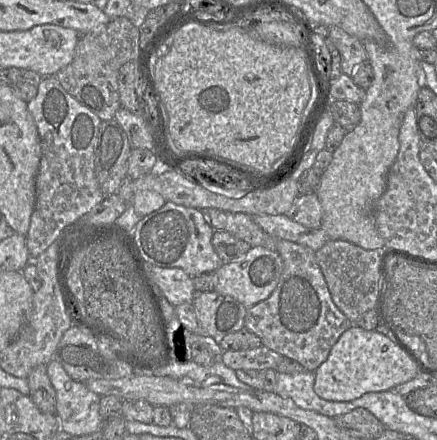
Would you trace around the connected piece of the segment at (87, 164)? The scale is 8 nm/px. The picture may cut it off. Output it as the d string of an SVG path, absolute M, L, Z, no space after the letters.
M55 76L43 77L37 95L27 103L41 141L41 160L35 180L35 206L26 236L31 260L58 240L63 229L105 199L95 176L95 147L102 121L80 104Z

